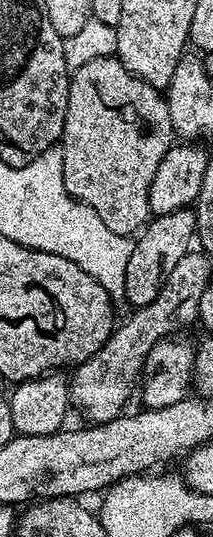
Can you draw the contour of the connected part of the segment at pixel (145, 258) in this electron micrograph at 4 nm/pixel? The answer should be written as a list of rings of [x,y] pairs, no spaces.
[[[182,207],[173,213],[156,215],[143,228],[133,242],[133,253],[129,253],[129,266],[125,269],[125,297],[132,308],[144,307],[161,293],[169,273],[177,266],[177,261],[192,250],[196,238],[195,212]]]

